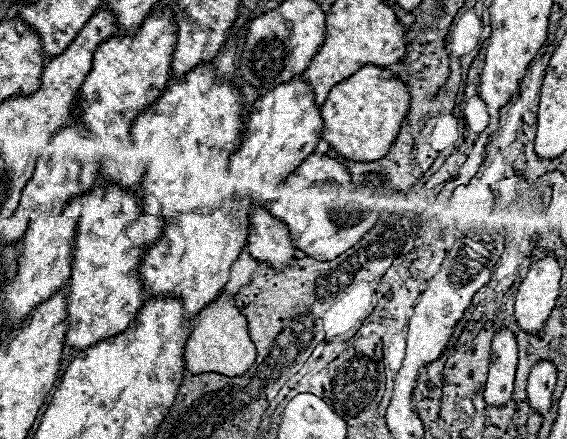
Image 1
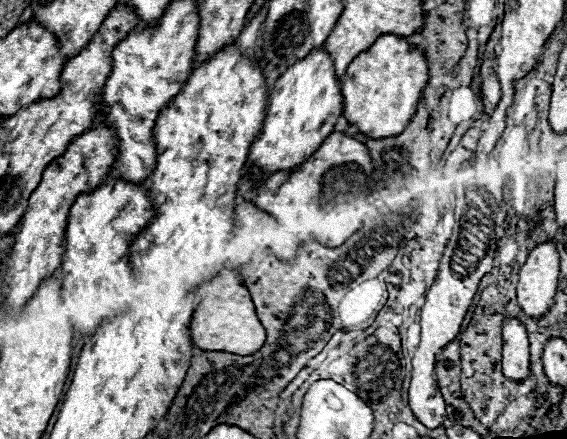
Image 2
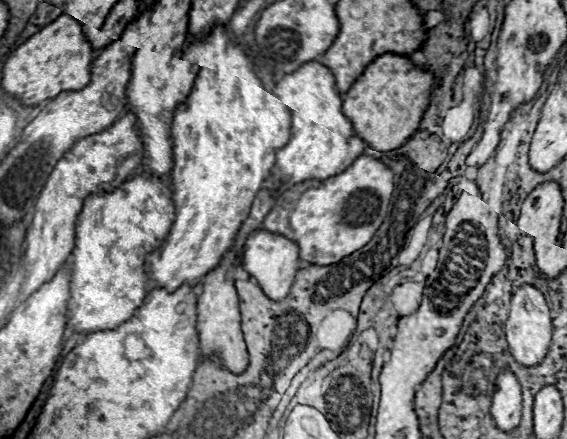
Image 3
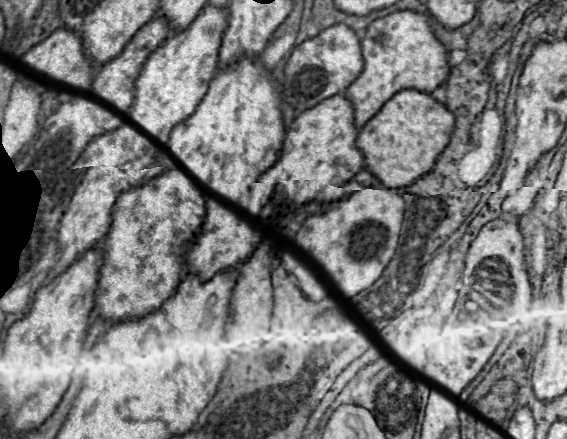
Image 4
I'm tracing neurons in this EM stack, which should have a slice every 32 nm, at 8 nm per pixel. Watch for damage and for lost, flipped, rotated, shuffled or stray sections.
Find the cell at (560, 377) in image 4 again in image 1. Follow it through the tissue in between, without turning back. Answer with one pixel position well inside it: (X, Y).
(537, 295)

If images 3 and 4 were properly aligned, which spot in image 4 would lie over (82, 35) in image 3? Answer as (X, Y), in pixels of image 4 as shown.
(79, 53)

